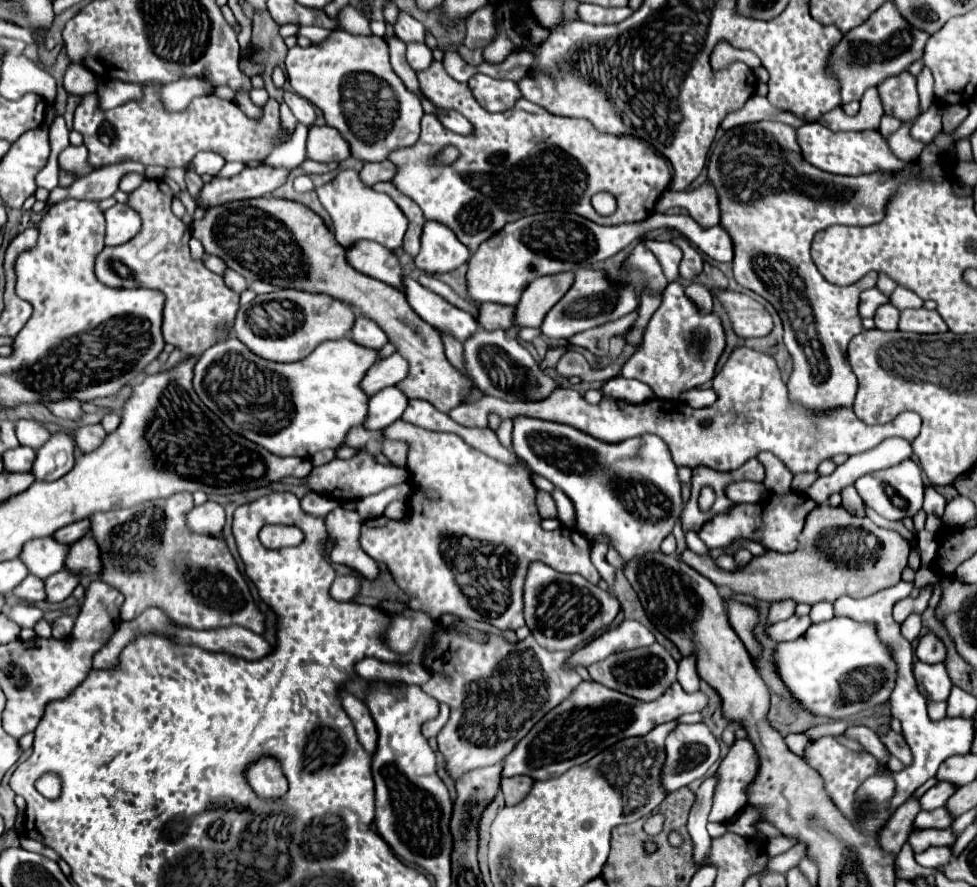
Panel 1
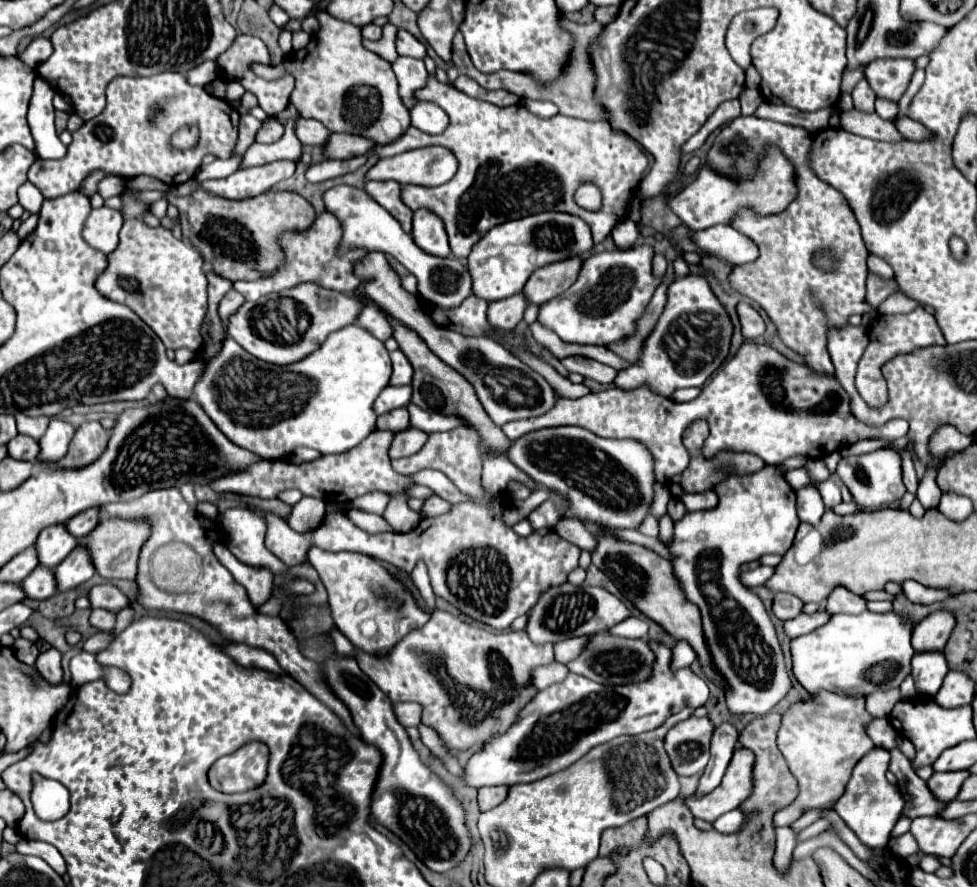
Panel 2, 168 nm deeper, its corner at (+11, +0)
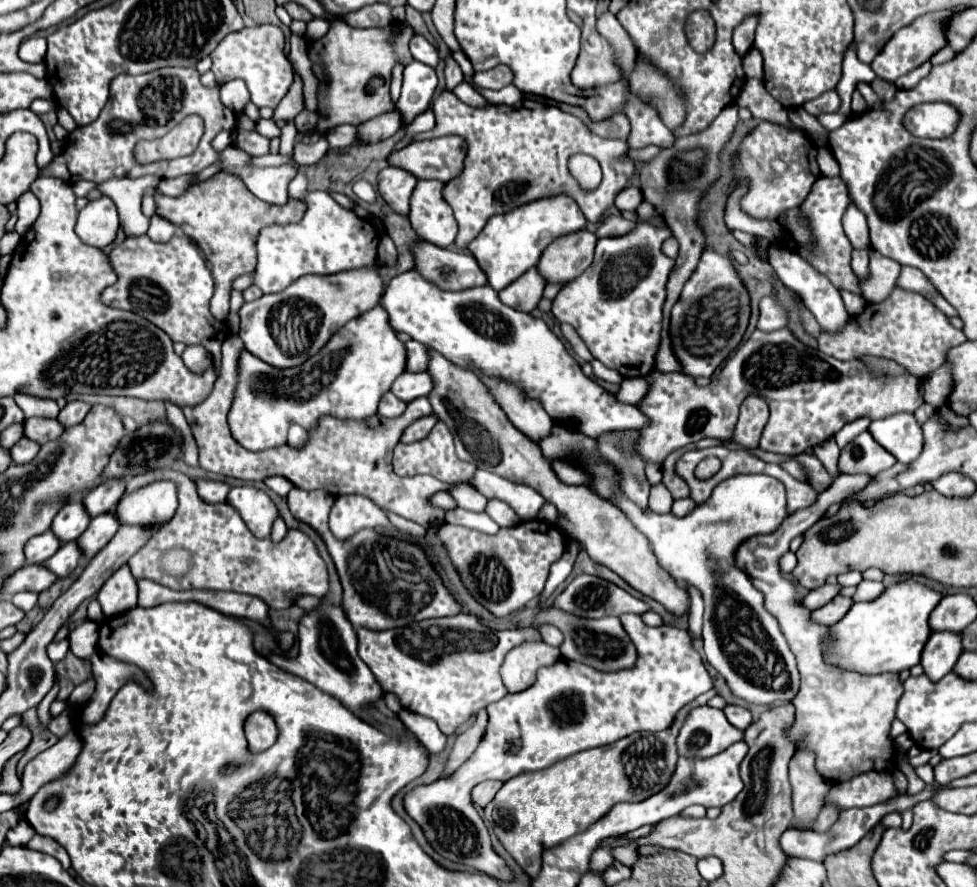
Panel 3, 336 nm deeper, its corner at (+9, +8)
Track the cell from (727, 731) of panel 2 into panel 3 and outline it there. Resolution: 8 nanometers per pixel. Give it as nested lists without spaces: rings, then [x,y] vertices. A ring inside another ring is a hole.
[[[726,705],[724,713],[728,717],[728,721],[738,727],[738,729],[746,729],[752,723],[752,713],[746,707],[738,707],[738,705]]]

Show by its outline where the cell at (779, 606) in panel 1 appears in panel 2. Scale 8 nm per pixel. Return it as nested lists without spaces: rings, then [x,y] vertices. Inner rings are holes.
[[[776,593],[774,603],[772,603],[772,611],[778,619],[786,621],[786,619],[794,619],[796,615],[802,613],[802,601],[790,593]]]

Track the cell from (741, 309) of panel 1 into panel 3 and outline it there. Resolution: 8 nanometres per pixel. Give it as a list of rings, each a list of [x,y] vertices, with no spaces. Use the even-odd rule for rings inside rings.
[[[764,297],[760,301],[758,329],[760,331],[776,331],[786,325],[788,325],[788,311],[774,297]]]

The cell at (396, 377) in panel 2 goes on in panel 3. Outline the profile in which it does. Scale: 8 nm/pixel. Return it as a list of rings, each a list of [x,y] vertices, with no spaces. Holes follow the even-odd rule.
[[[408,341],[406,343],[406,349],[408,349],[408,371],[428,371],[428,363],[430,363],[430,357],[428,357],[428,347],[418,343],[418,341]]]

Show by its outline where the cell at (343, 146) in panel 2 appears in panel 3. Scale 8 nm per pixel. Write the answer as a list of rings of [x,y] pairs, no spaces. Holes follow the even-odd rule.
[[[398,111],[384,113],[384,115],[378,115],[362,125],[358,125],[358,133],[360,133],[358,139],[366,141],[366,143],[376,143],[376,141],[392,137],[394,133],[400,131],[400,127],[402,127],[402,117]]]

